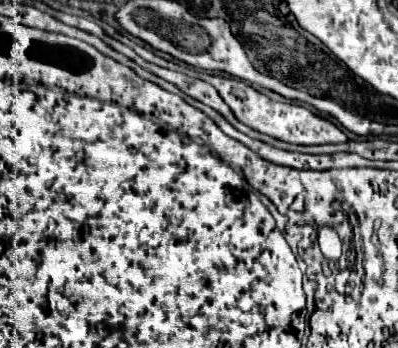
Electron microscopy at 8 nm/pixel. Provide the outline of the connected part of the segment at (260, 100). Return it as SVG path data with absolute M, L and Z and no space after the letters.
M102 24L102 28L104 28L104 32L110 34L112 38L116 38L116 40L120 40L122 44L130 46L130 48L132 48L140 58L144 58L146 62L158 64L158 66L168 68L168 70L184 72L184 74L188 74L188 76L194 76L194 78L200 78L200 80L212 84L212 86L218 90L218 94L222 96L222 100L230 106L230 110L234 112L234 116L236 116L242 124L250 126L252 130L258 130L258 132L262 132L262 134L268 134L268 136L272 136L272 138L278 138L278 140L284 140L284 142L290 142L290 144L304 144L304 146L312 146L312 144L338 144L338 142L348 140L346 134L344 134L336 124L332 124L330 120L324 120L324 118L312 114L310 110L306 110L306 108L302 108L302 106L296 106L296 104L290 104L290 102L272 102L272 100L268 100L262 92L254 90L250 84L246 84L246 82L242 82L242 80L226 78L226 76L216 76L216 74L208 74L208 72L196 70L196 68L192 68L192 66L188 66L188 64L184 64L184 62L178 62L178 60L166 60L166 58L154 54L152 50L148 50L146 46L138 44L136 40L128 38L128 36L124 36L124 34L120 34L120 32L114 30L112 26Z

